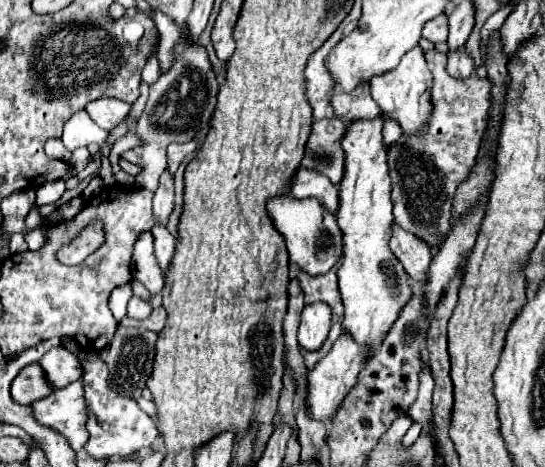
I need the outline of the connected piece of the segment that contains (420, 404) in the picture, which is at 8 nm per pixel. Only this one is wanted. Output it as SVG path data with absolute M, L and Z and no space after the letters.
M424 362L422 370L420 370L420 388L418 388L418 398L414 400L414 404L408 408L408 414L414 422L420 422L424 432L428 432L432 436L432 428L428 428L428 424L432 424L432 392L434 392L434 380L430 374L430 366Z

